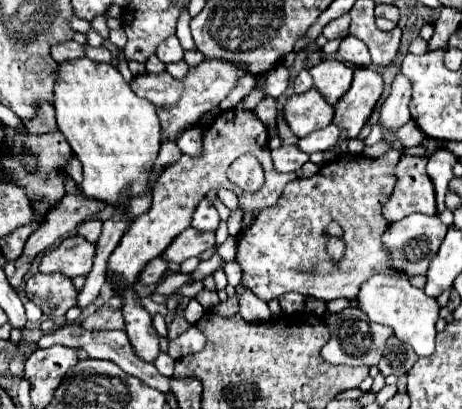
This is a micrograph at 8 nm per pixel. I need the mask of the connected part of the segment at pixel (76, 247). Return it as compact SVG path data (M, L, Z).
M72 235L62 239L62 243L48 251L42 261L40 261L40 271L42 273L64 273L66 277L76 277L76 275L86 275L92 269L92 259L94 259L96 247L88 243L80 235Z

